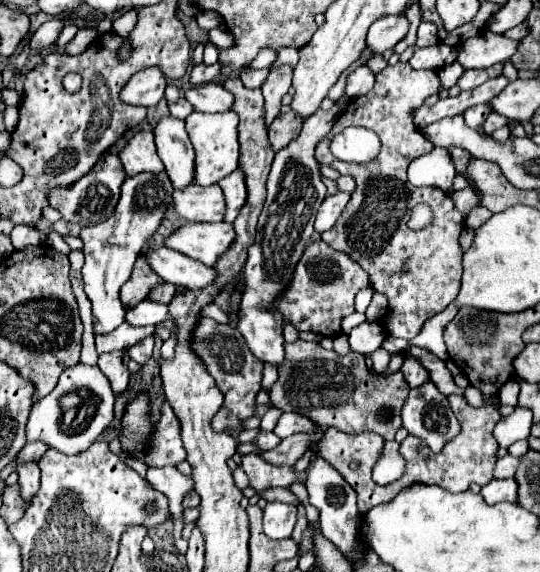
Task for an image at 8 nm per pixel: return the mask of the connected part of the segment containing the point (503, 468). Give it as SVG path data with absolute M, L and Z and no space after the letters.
M505 455L497 461L495 465L495 479L507 479L507 477L513 477L515 475L515 469L519 467L521 459L519 457L511 457L511 455Z

